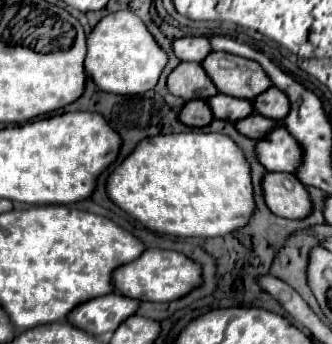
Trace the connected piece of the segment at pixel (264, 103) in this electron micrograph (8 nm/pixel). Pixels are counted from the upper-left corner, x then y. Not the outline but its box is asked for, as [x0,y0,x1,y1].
[253,86,289,120]

